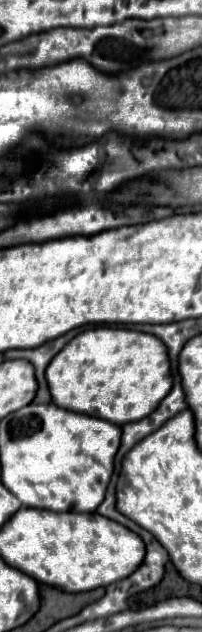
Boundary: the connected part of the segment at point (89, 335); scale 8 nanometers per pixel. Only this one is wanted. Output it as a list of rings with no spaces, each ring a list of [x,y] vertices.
[[[90,328],[72,338],[46,368],[52,402],[74,412],[94,414],[118,426],[146,418],[172,388],[166,346],[152,334],[128,328]]]

